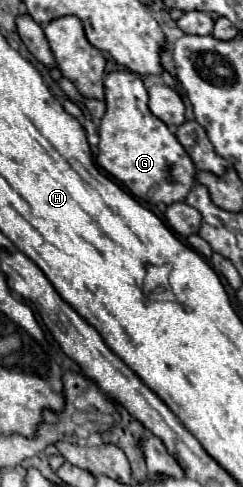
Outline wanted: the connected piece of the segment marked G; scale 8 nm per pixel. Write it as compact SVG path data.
M128 70L110 72L104 80L106 114L98 128L100 152L96 162L136 198L152 204L182 202L196 184L196 166L178 138L148 110L148 92L138 74Z

